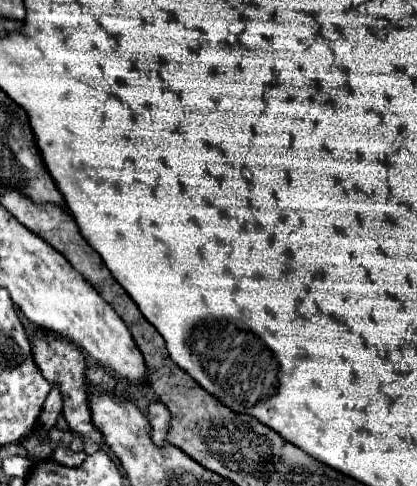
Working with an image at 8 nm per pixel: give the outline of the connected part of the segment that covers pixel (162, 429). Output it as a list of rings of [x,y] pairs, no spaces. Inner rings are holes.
[[[154,402],[148,406],[148,420],[150,420],[150,426],[152,426],[152,432],[150,432],[150,438],[154,444],[162,446],[166,444],[166,428],[168,428],[168,422],[170,422],[170,412],[166,410],[166,406],[162,402]]]

